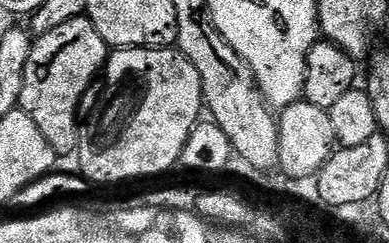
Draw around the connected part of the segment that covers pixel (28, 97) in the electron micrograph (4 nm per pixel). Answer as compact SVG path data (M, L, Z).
M88 16L71 19L55 27L55 31L47 31L34 40L26 73L23 75L19 108L31 115L31 119L35 119L35 127L43 131L43 139L51 143L57 154L76 154L79 132L77 108L80 107L93 76L96 73L98 76L104 70L110 52L110 46L106 45L99 31L95 31Z

